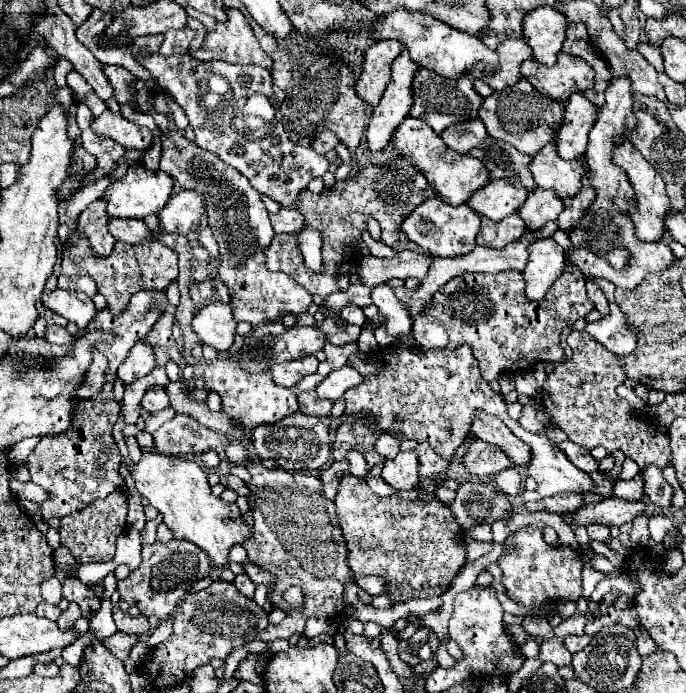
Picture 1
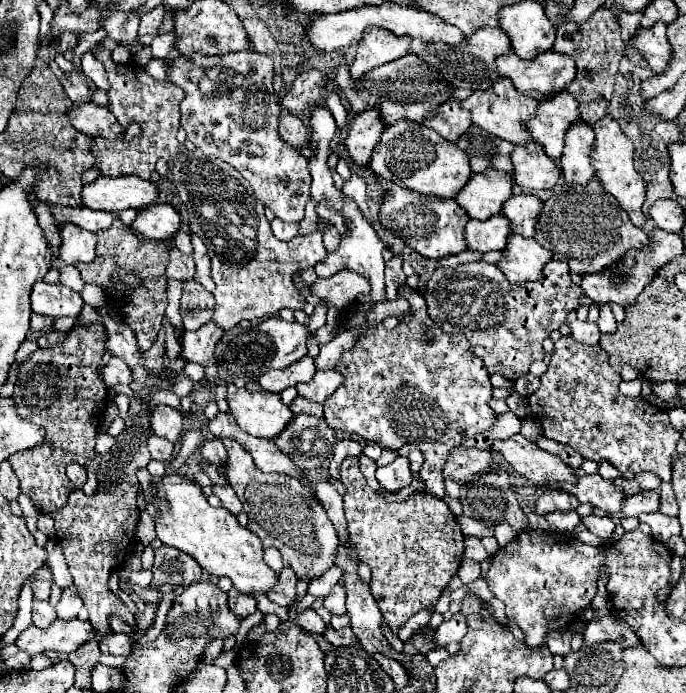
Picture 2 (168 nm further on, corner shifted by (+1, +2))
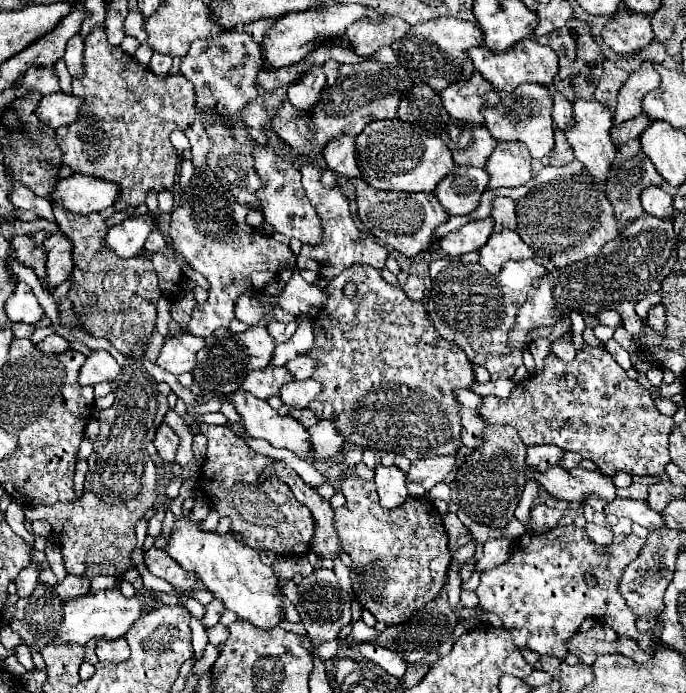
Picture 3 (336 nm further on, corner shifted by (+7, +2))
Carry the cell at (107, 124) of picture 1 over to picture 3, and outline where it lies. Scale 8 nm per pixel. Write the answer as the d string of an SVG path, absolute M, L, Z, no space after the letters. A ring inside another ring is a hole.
M53 92L45 96L37 108L39 118L51 128L59 128L65 124L73 124L81 118L81 98L65 92Z

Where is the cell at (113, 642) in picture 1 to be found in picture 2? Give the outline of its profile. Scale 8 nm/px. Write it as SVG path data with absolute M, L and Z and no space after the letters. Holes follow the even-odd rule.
M111 634L99 642L99 650L103 654L127 656L131 652L131 638L127 634Z

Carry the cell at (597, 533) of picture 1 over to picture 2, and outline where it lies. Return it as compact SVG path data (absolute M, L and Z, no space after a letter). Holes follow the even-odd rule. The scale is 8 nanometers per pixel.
M587 516L587 518L583 518L583 524L593 532L593 534L597 534L601 540L609 540L611 538L611 534L613 534L613 530L615 530L615 524L613 524L613 520L611 518L599 518L599 516Z

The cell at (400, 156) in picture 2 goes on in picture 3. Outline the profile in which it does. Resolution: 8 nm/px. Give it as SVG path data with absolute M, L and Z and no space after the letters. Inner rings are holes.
M375 120L357 136L357 160L367 184L377 190L435 192L437 184L455 168L449 148L439 136L421 132L403 120Z

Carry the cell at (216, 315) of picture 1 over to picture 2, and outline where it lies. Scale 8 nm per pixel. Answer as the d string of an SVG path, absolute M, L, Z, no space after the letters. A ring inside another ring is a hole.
M207 322L195 332L183 332L181 336L181 358L185 362L195 362L201 366L215 364L215 344L223 330L217 324Z

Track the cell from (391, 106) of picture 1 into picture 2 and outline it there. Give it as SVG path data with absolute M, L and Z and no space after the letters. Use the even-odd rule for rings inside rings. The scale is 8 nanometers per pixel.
M377 108L361 112L355 116L347 138L343 140L343 146L347 150L347 156L357 166L367 166L371 160L371 152L375 144L379 142L379 136L383 132L383 122L379 122Z

